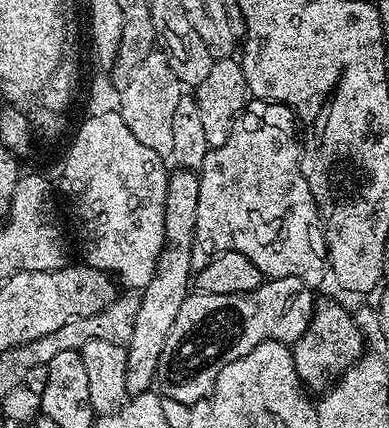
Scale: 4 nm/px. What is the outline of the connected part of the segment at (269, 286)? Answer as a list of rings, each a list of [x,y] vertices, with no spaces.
[[[299,277],[266,278],[251,293],[236,295],[235,293],[190,293],[183,301],[175,325],[171,325],[171,333],[167,333],[167,341],[163,345],[163,353],[159,353],[156,386],[164,398],[190,405],[199,402],[203,396],[212,391],[219,373],[231,365],[231,361],[239,361],[239,357],[247,357],[255,345],[268,339],[290,345],[307,329],[313,316],[315,291]]]

